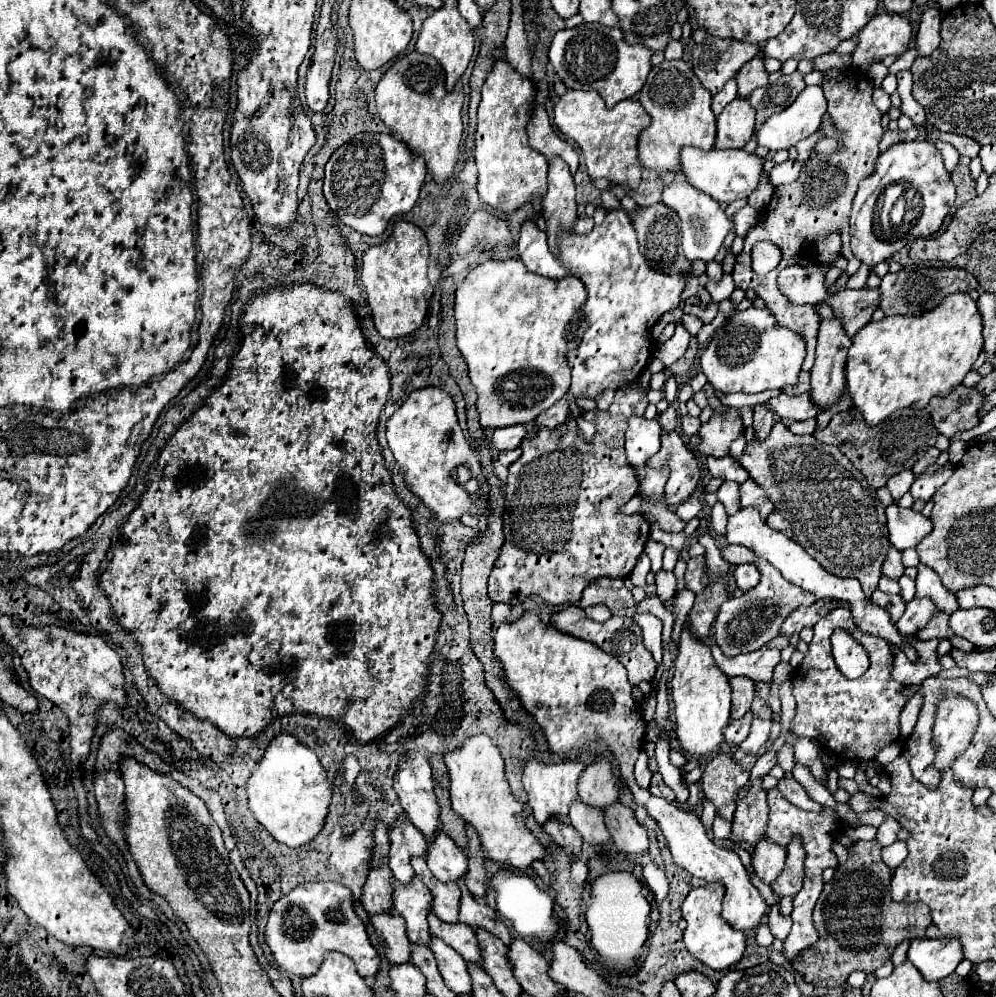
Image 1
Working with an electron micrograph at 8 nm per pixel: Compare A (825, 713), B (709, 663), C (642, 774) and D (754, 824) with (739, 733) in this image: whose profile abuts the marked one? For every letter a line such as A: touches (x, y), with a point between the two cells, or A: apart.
A: apart
B: touches (723, 732)
C: apart
D: apart

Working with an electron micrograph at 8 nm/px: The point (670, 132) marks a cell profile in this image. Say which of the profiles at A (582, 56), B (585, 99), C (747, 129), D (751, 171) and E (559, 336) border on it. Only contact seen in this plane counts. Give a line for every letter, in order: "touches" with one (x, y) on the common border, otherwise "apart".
A: touches (645, 80)
B: touches (642, 131)
C: touches (716, 131)
D: touches (692, 146)
E: apart

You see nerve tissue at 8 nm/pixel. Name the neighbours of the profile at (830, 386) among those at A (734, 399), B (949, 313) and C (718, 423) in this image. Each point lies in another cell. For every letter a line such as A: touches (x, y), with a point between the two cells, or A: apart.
A: apart
B: touches (846, 363)
C: apart

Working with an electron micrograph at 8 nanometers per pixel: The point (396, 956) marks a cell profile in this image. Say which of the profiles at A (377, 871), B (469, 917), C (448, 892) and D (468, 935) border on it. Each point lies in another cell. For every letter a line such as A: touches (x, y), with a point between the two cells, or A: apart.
A: touches (381, 912)
B: apart
C: apart
D: apart

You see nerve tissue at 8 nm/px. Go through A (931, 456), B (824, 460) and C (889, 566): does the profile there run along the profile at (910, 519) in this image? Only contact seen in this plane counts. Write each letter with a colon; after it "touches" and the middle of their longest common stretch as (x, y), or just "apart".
A: apart
B: touches (887, 526)
C: touches (896, 548)

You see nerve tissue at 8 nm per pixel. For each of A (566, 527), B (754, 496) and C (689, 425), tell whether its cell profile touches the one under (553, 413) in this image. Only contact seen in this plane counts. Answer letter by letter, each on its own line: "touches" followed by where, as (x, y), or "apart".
A: touches (568, 415)
B: apart
C: apart

